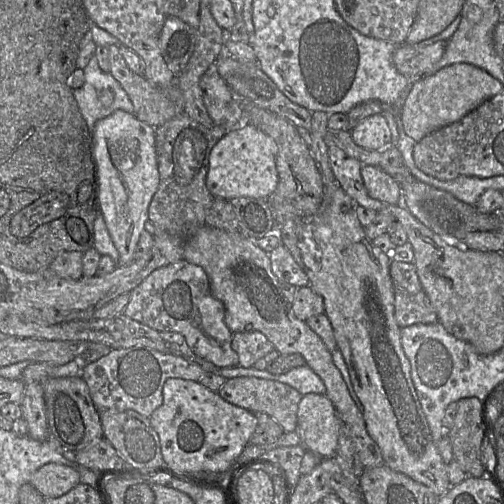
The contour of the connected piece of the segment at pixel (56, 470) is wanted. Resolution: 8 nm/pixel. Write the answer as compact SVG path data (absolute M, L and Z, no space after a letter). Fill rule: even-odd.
M48 463L36 470L30 480L45 498L60 497L81 482L78 469L59 463Z

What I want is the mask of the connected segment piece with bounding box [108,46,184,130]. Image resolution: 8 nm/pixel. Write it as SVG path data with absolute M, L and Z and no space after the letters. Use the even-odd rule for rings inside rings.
M110 46L108 47L108 50L110 74L119 82L127 93L134 107L134 115L139 121L151 126L155 130L157 127L183 113L184 99L182 92L177 85L177 77L176 83L169 87L160 88L154 86L145 78L145 76L138 75L128 68L118 46Z

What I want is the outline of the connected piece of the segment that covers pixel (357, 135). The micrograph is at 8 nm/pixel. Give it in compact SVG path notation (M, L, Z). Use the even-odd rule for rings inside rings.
M383 114L365 118L351 131L353 141L369 150L382 150L391 145L391 131Z

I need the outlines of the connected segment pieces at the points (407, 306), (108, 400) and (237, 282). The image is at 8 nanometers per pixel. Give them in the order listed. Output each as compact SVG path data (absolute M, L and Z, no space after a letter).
M392 260L390 276L395 297L394 317L400 328L439 321L419 281L414 263Z
M145 348L112 349L107 355L82 368L82 378L99 413L134 410L148 418L163 403L163 385L167 379L200 382L207 374L200 365L181 356Z
M203 226L183 242L183 260L200 266L207 274L213 296L220 300L225 309L225 323L233 332L262 332L281 354L300 353L308 365L323 381L326 396L333 403L341 425L348 429L348 435L355 444L364 468L384 464L379 446L367 432L362 412L353 401L346 383L335 366L332 353L322 339L299 320L291 303L280 288L280 281L271 269L269 254L256 243L239 233Z

